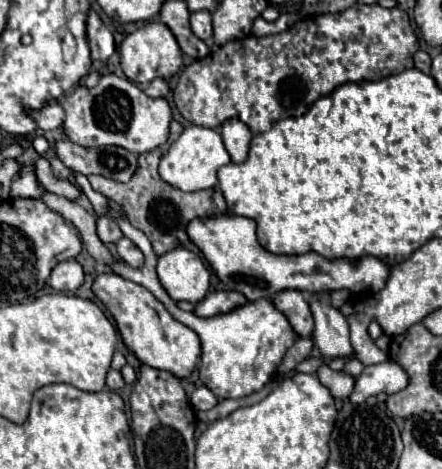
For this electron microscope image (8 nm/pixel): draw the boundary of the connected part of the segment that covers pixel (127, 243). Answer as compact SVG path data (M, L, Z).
M123 237L119 243L117 243L117 253L119 253L119 257L127 263L127 265L131 265L133 269L139 269L141 265L143 265L143 253L141 253L141 249L131 241L131 239L127 239L127 237Z

